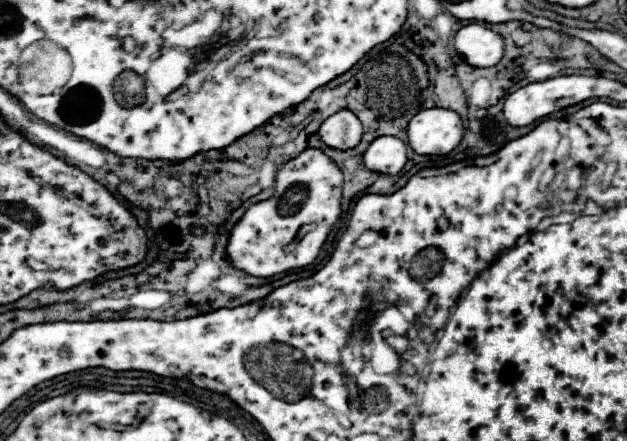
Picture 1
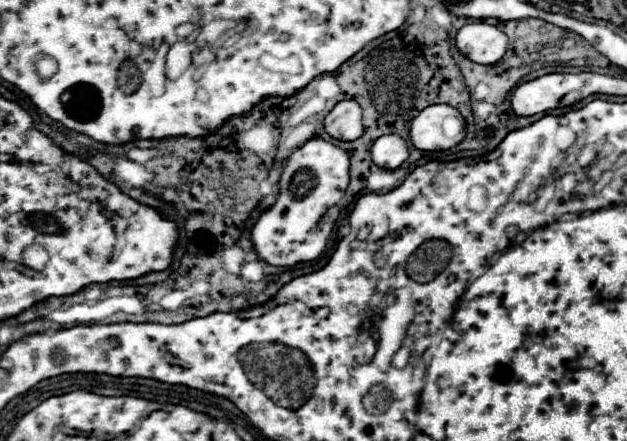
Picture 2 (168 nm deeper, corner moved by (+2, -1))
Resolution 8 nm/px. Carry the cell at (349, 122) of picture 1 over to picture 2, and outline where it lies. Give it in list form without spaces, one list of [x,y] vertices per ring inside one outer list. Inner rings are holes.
[[[353,99],[339,101],[325,117],[325,131],[341,141],[353,141],[361,137],[363,123],[361,123],[361,107],[357,105],[357,101]]]

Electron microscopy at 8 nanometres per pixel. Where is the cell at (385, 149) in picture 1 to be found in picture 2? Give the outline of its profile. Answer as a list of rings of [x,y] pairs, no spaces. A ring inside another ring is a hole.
[[[397,135],[379,137],[371,147],[373,163],[383,169],[397,169],[407,159],[407,143]]]

